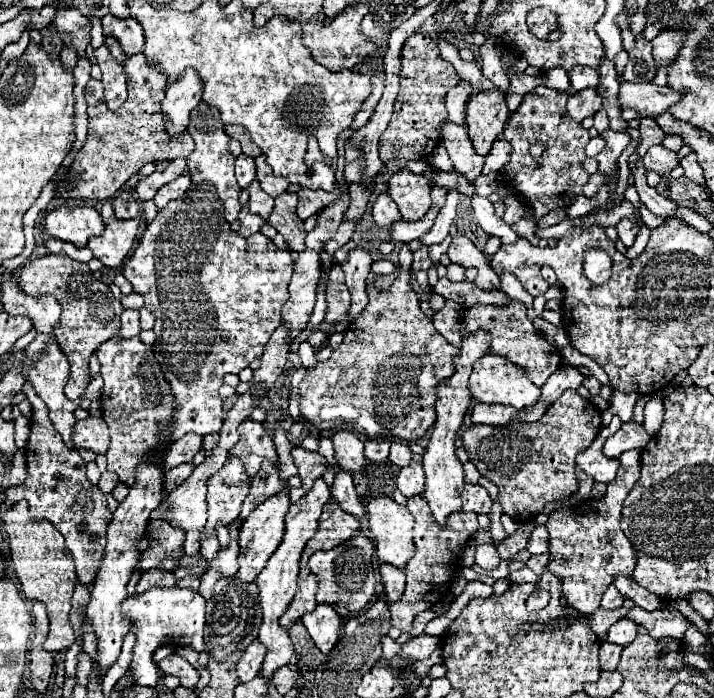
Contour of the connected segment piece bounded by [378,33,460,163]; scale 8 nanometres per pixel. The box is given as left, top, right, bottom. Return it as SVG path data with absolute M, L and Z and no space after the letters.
M414 33L408 37L402 49L402 73L400 93L394 105L394 115L388 129L380 135L378 151L384 163L392 159L424 159L428 161L436 145L440 143L440 127L446 121L444 101L452 87L460 81L456 69L440 57L438 45L432 37Z

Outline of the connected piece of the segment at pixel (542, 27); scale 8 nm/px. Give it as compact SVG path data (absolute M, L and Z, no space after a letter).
M540 7L530 11L526 23L528 23L530 31L538 35L538 39L548 39L548 33L558 29L558 19L547 7Z

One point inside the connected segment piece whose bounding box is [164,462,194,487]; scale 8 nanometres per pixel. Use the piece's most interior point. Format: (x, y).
(174, 476)

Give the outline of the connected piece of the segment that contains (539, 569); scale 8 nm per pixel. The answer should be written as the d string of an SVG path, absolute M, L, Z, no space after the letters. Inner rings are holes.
M544 553L544 555L534 555L534 557L530 557L528 561L526 561L526 567L530 567L534 573L544 573L546 571L546 565L548 565L548 561L550 561L550 555L548 553Z

